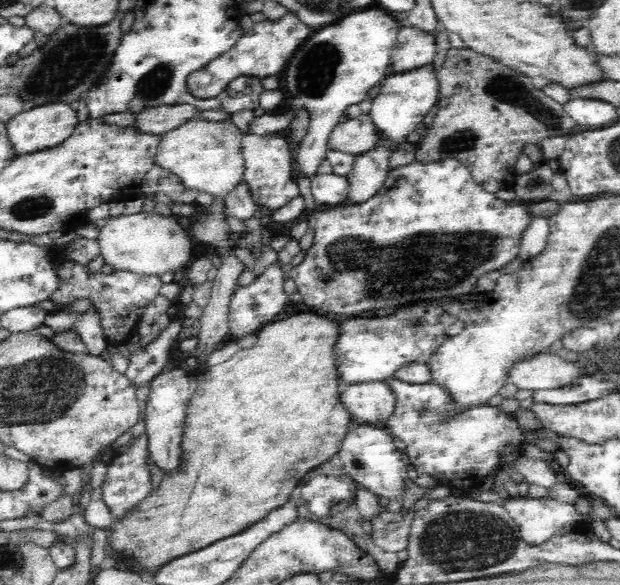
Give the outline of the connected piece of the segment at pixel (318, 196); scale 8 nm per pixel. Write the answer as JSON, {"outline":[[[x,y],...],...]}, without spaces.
{"outline":[[[331,171],[319,173],[310,179],[310,195],[319,207],[327,207],[346,203],[346,177],[335,175]]]}

